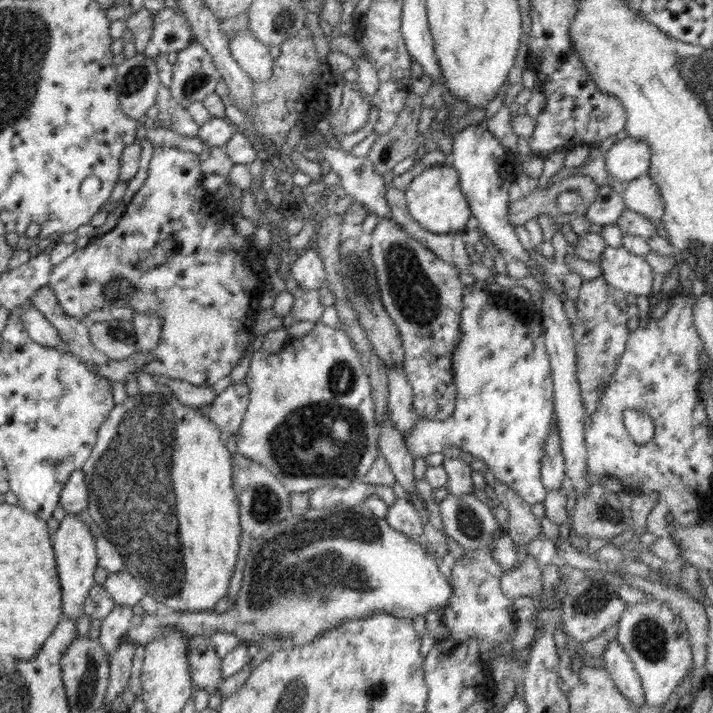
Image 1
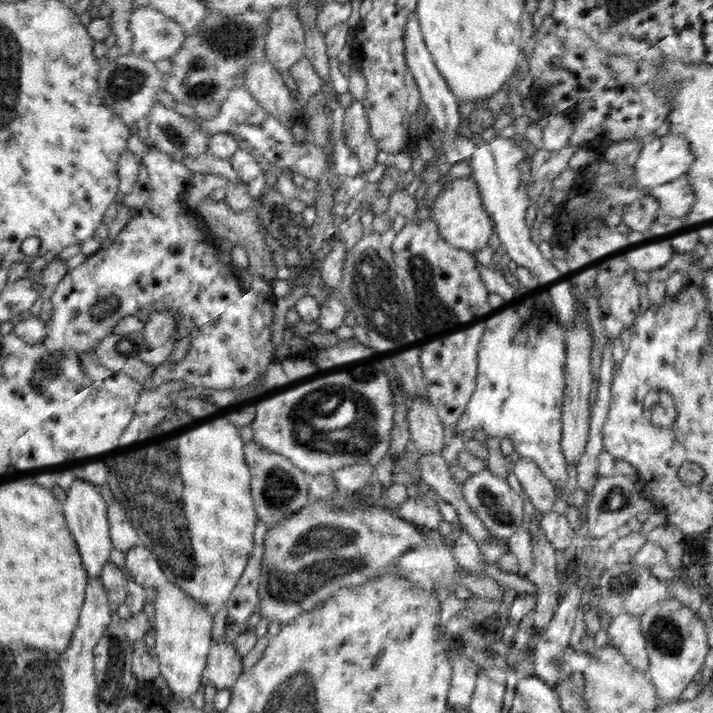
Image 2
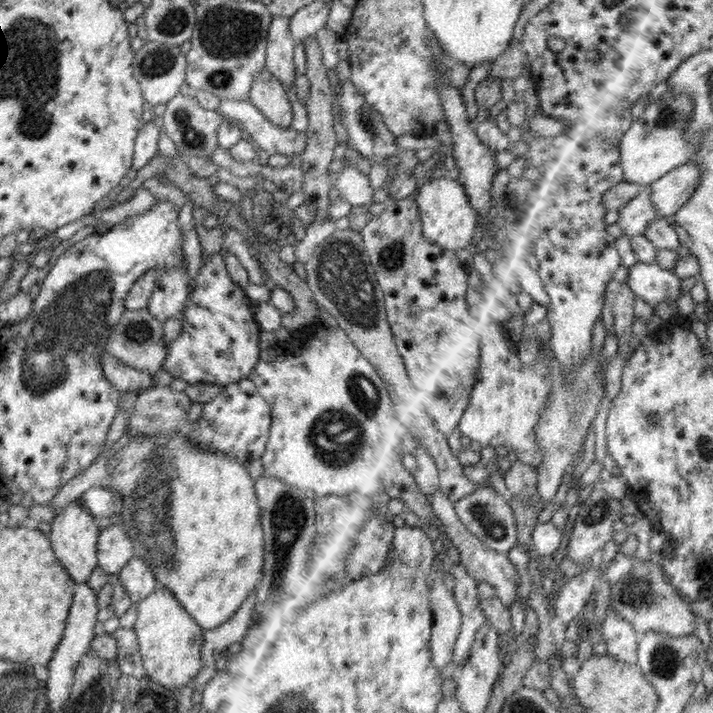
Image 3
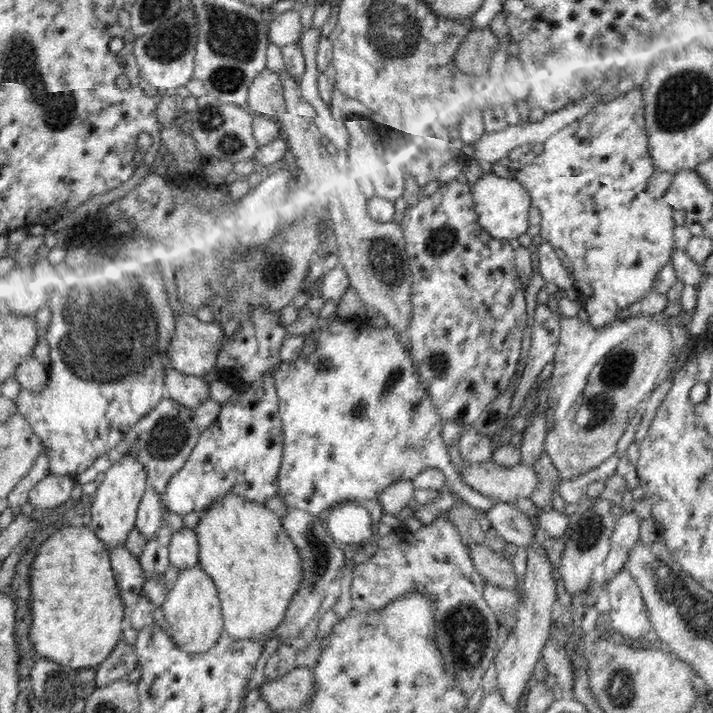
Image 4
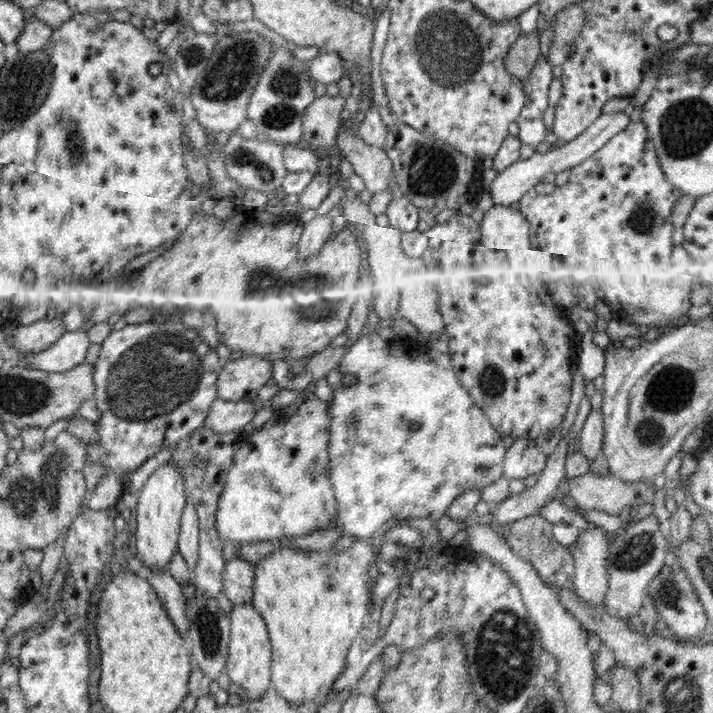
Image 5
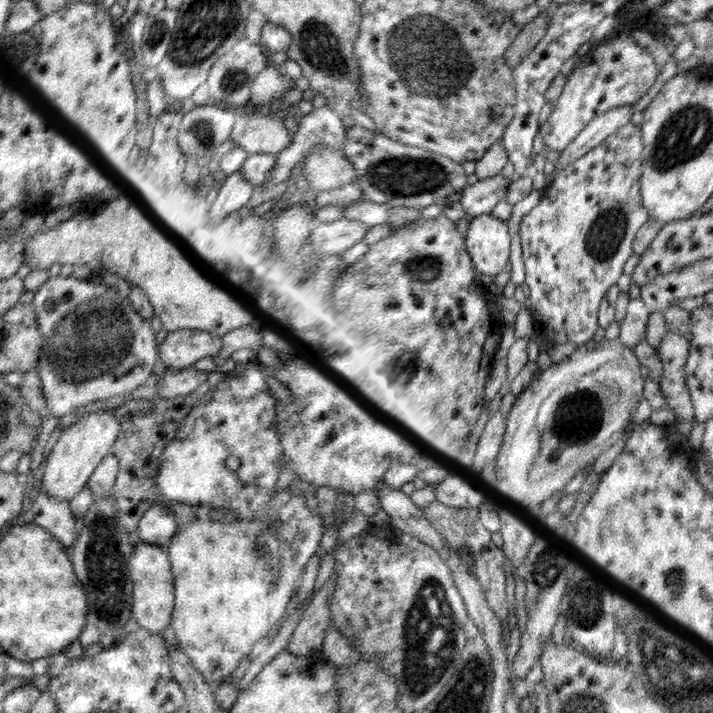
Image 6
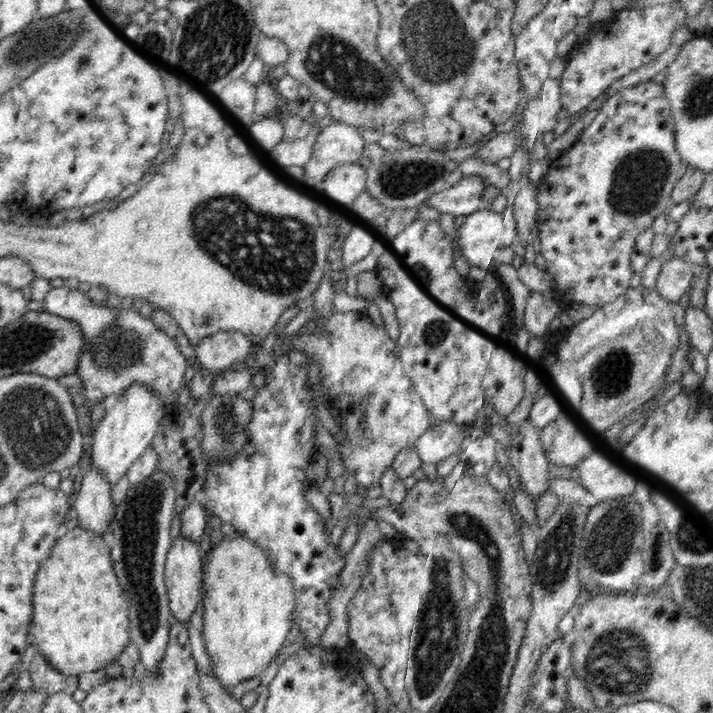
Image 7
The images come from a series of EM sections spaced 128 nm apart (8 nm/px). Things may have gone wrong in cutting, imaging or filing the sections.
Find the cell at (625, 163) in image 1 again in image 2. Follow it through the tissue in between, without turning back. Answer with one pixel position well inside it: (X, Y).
(666, 159)

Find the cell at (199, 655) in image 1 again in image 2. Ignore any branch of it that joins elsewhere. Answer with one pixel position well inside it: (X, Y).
(226, 667)

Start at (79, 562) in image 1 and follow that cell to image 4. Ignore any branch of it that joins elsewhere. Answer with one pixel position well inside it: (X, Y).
(115, 504)

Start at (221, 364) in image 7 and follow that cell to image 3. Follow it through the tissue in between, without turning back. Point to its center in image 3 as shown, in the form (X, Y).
(138, 338)

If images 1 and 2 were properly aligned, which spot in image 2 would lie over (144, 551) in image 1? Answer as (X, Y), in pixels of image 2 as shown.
(153, 529)

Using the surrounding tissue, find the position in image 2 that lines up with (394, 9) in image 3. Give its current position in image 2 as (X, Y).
(397, 21)

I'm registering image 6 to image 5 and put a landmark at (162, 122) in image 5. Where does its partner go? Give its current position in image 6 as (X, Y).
(120, 100)

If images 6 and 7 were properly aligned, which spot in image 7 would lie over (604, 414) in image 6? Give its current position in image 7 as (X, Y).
(630, 374)

